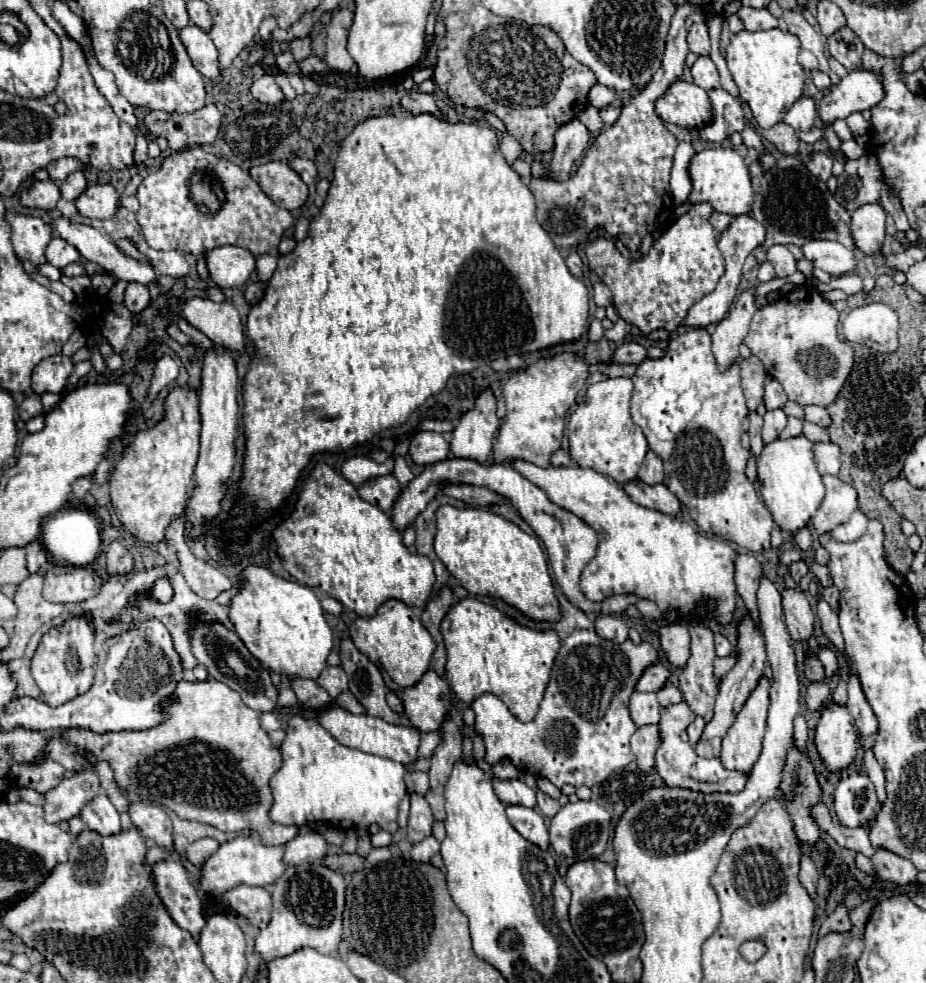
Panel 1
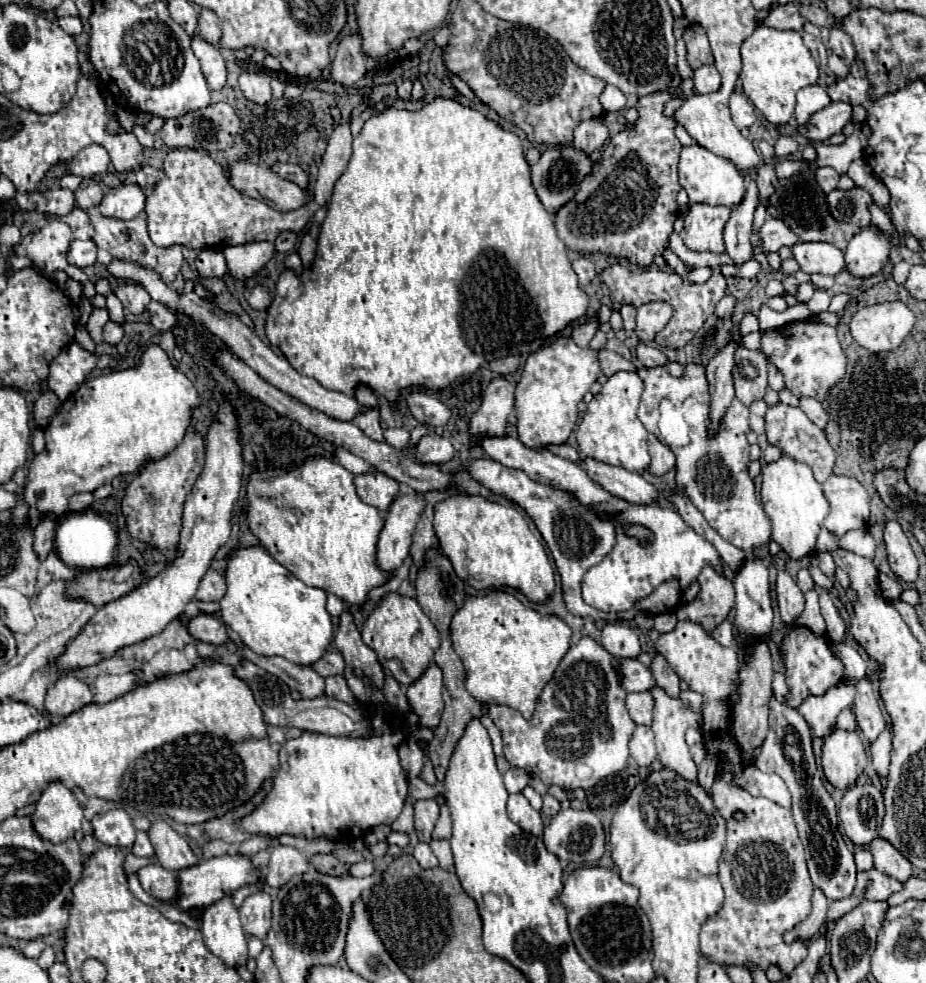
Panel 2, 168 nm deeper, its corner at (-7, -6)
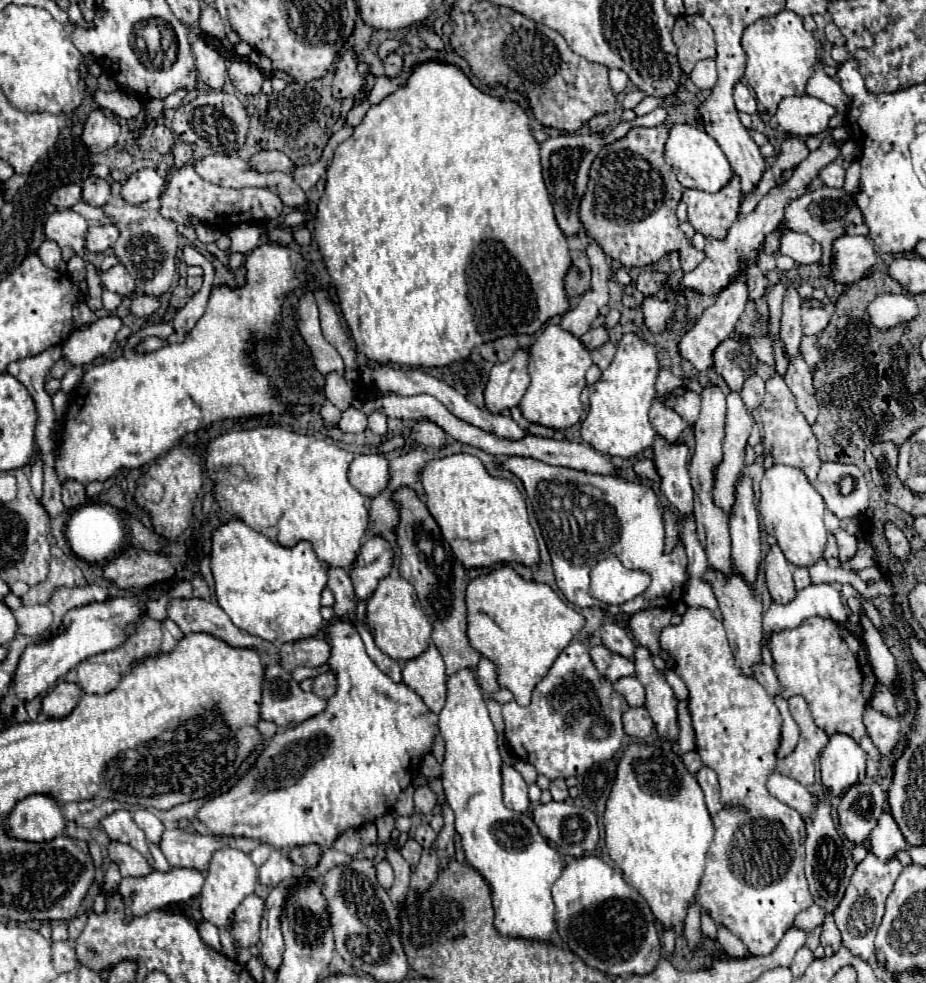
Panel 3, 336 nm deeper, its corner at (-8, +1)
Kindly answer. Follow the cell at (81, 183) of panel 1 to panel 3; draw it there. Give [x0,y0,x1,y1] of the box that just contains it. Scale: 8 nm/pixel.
[83,177,111,207]

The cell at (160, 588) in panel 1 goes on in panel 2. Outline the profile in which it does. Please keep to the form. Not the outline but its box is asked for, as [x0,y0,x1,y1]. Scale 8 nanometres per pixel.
[58,400,242,670]

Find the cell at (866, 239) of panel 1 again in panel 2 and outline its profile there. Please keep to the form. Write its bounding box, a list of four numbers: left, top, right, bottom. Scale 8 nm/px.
[846,226,890,276]

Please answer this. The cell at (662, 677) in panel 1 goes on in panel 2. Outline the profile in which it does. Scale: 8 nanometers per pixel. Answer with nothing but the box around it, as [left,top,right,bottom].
[618,660,656,692]

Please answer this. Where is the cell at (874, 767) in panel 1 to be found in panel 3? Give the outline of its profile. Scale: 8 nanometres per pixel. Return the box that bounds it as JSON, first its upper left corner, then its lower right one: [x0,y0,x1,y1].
[871,685,897,717]

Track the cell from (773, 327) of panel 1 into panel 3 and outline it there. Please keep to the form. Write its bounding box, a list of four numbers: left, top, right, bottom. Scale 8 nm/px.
[803,337,823,371]

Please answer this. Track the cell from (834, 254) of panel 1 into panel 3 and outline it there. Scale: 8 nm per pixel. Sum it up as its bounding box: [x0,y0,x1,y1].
[777,223,821,265]

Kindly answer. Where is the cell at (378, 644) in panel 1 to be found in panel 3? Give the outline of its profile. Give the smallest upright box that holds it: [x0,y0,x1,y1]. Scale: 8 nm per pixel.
[367,577,431,661]

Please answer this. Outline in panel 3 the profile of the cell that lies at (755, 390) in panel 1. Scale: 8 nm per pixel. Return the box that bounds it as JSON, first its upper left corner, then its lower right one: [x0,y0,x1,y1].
[713,339,757,391]

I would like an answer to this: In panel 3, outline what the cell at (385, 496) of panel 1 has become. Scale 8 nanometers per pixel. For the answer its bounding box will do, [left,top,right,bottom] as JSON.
[349,453,389,497]

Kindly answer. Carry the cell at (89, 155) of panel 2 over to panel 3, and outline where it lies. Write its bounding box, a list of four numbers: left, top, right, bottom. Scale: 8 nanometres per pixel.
[83,107,119,155]

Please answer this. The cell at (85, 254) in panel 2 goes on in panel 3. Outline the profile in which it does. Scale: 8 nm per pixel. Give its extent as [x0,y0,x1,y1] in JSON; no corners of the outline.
[87,225,119,253]

